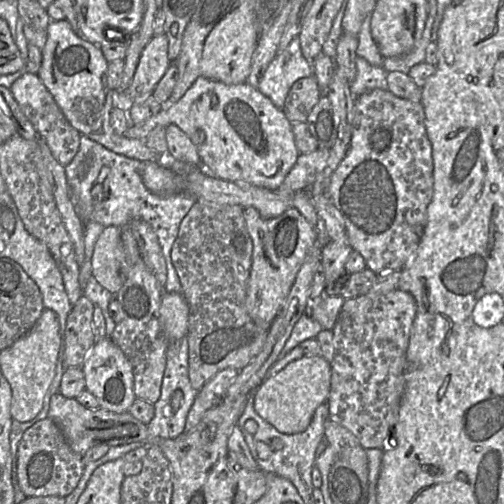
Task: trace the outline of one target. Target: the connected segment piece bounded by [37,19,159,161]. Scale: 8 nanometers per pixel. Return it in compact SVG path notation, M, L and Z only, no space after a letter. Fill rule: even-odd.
M66 20L51 21L47 28L47 41L42 52L42 63L37 76L53 96L56 104L64 114L67 121L81 135L88 137L106 149L117 154L139 161L156 161L157 152L148 148L143 140L131 139L117 134L110 123L110 112L115 106L115 91L107 83L108 61L105 59L100 47L85 40Z

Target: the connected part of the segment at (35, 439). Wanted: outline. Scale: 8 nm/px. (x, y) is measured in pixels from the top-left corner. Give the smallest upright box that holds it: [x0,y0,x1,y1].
[17,418,84,497]

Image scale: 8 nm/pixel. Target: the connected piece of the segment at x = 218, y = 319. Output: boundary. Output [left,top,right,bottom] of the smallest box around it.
[171,200,268,392]

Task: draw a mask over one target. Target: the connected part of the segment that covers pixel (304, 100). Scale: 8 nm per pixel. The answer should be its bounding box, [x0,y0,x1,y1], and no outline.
[282,77,322,124]

